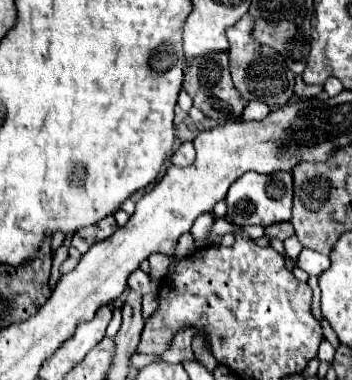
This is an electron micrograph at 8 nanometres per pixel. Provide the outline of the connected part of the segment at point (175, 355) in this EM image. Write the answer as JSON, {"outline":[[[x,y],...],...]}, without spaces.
{"outline":[[[181,331],[179,337],[173,339],[171,347],[167,353],[163,353],[163,361],[169,361],[169,363],[183,363],[183,359],[191,359],[193,357],[193,349],[191,349],[191,341],[193,341],[193,335],[195,331]]]}

